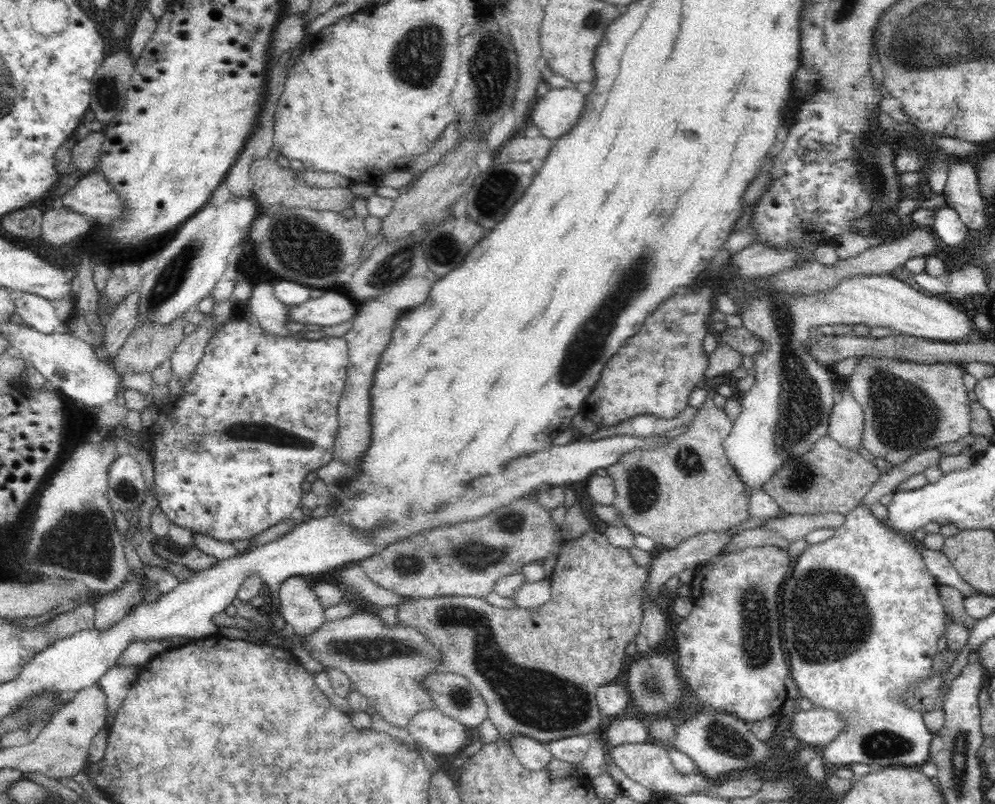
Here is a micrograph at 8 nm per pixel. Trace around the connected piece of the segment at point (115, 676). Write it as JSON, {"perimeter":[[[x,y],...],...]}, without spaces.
{"perimeter":[[[114,665],[95,682],[106,697],[106,728],[114,722],[117,709],[123,703],[130,687],[137,680],[137,674],[140,669],[139,666]]]}

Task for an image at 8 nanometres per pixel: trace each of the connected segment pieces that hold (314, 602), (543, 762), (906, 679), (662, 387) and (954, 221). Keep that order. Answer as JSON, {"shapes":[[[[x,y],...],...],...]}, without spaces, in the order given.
{"shapes":[[[[300,576],[284,581],[273,598],[275,610],[281,612],[295,634],[308,636],[324,624],[324,607]]],[[[512,734],[508,741],[510,741],[508,746],[513,750],[513,754],[530,772],[536,773],[539,772],[539,769],[546,768],[553,758],[553,754],[545,744],[532,740],[527,736]]],[[[868,508],[852,509],[845,516],[845,521],[836,530],[836,536],[828,539],[828,542],[817,543],[808,548],[795,560],[794,570],[787,578],[782,587],[782,648],[786,649],[787,658],[790,659],[790,681],[793,682],[797,695],[808,698],[813,707],[826,708],[834,712],[840,712],[841,718],[845,720],[845,730],[838,732],[830,744],[823,747],[823,762],[830,768],[844,767],[849,764],[867,764],[875,769],[891,765],[904,767],[920,767],[920,762],[926,762],[928,748],[930,748],[930,732],[924,726],[924,720],[920,718],[920,712],[906,707],[897,698],[898,692],[902,692],[906,685],[912,681],[921,679],[931,672],[932,660],[938,652],[938,640],[942,638],[947,629],[946,613],[942,606],[939,593],[939,584],[924,564],[924,559],[916,552],[914,542],[906,536],[900,536],[890,528],[888,524],[880,524]]],[[[700,288],[696,294],[688,296],[667,297],[651,316],[646,318],[645,324],[639,332],[626,340],[618,353],[604,366],[602,375],[599,376],[590,396],[587,396],[582,406],[582,413],[586,418],[595,422],[598,428],[617,427],[628,419],[643,414],[668,420],[677,417],[686,408],[688,395],[704,382],[703,378],[708,368],[708,356],[702,350],[702,341],[706,333],[706,318],[712,312],[712,296],[714,292],[710,288]]],[[[943,204],[935,214],[933,232],[942,248],[952,250],[952,248],[960,246],[960,242],[964,241],[968,230],[969,228],[966,228],[964,222],[960,220],[958,212],[947,204]]]]}

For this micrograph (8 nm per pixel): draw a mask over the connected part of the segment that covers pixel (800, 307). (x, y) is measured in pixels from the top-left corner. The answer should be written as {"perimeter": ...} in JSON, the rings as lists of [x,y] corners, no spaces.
{"perimeter":[[[892,275],[856,276],[850,280],[840,282],[836,288],[824,292],[824,300],[818,300],[814,295],[784,295],[775,290],[775,286],[768,286],[767,296],[754,296],[748,298],[744,306],[740,305],[743,326],[760,339],[762,352],[754,354],[754,383],[752,388],[740,398],[742,410],[734,421],[734,426],[729,436],[724,440],[724,452],[728,455],[732,468],[741,477],[745,486],[759,490],[764,483],[788,459],[800,456],[817,443],[818,440],[828,436],[830,428],[829,418],[831,408],[836,396],[836,386],[832,380],[832,371],[826,370],[826,366],[820,366],[813,356],[804,347],[808,340],[808,334],[812,326],[822,327],[827,325],[862,325],[872,328],[882,327],[892,330],[894,333],[924,338],[928,341],[958,342],[962,338],[968,338],[972,334],[972,322],[964,312],[958,312],[950,302],[944,302],[942,297],[930,298],[919,290],[910,288],[907,283]]]}

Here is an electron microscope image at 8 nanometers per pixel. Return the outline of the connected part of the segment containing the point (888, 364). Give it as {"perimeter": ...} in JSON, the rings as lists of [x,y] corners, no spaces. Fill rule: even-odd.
{"perimeter":[[[858,357],[859,364],[848,377],[848,386],[864,415],[862,444],[873,458],[884,458],[892,466],[898,466],[920,454],[922,450],[938,448],[940,445],[956,442],[971,433],[973,419],[972,403],[962,377],[964,369],[953,363],[914,364],[902,358]]]}

